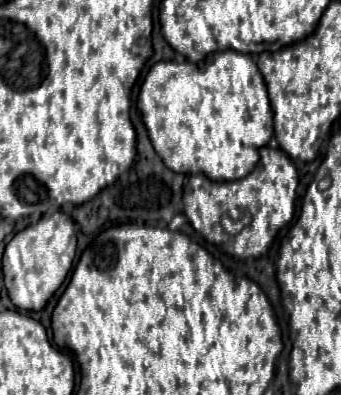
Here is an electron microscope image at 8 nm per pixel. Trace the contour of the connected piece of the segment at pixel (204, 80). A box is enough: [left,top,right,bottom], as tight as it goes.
[138,50,274,180]

